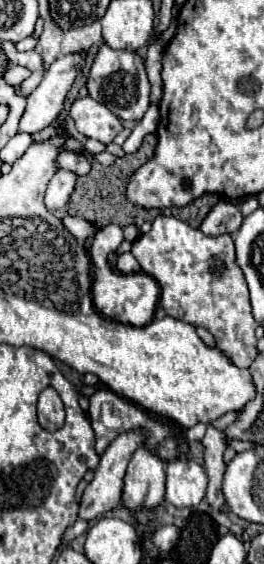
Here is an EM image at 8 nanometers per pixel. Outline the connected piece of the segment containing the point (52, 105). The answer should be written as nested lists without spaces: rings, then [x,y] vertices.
[[[81,53],[63,55],[51,63],[41,85],[27,99],[27,109],[21,117],[19,133],[35,133],[47,125],[53,125],[59,111],[63,109],[67,91],[81,75],[81,63]]]

